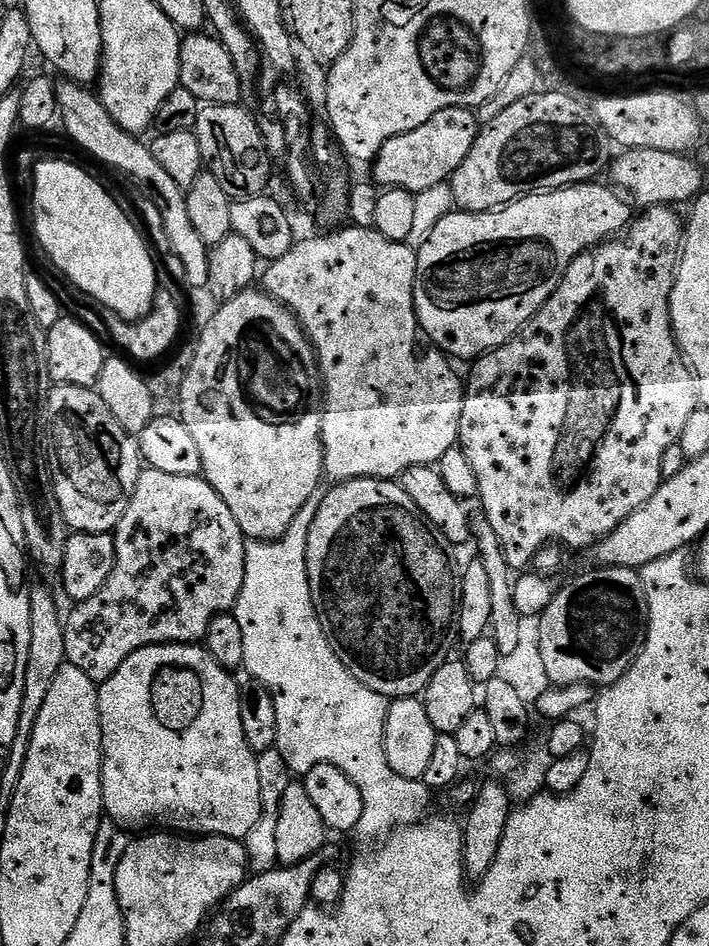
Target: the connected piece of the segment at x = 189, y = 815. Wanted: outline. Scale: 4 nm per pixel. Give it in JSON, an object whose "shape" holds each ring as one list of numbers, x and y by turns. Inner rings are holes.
{"shape":[[199,643,194,644,155,644,149,648,138,650,134,654,130,654,130,658,126,658,126,662,122,662,122,666,118,666,118,670,114,670,114,674,110,679,103,681,99,685,100,689,100,725,102,726,102,750,104,751,104,765,100,773,102,774,102,786,104,787,104,811,111,819,115,820,120,827,125,830,133,830,132,828,140,828,136,830,175,830,180,834,191,834,193,837,202,836,225,836,231,840,243,841,250,834,250,830,254,830,254,826,258,826,258,822,265,815,264,800,260,797,260,764,257,753,250,750,250,746,246,742,246,734,242,734,242,710,240,709,240,689,241,685,236,684,236,680,231,671,222,666,218,666,218,662,214,662,214,658,209,654,208,649]]}

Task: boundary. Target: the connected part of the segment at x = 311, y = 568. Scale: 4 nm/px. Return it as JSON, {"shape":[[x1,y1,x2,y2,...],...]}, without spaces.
{"shape":[[346,480,332,486,328,493,323,493,318,514,314,518,314,526,310,526,310,538,306,542,306,566,310,578,310,590,312,600,316,603,316,613,322,622,322,630,338,658,370,690,382,694,386,698,399,698,401,696,419,697,424,687,434,678,434,670,442,666,453,655,452,652,460,640,460,599,462,590,460,582,462,579,461,569,456,568,456,560,452,557,454,545,414,506,414,498,406,494,406,490,399,483,390,480]]}

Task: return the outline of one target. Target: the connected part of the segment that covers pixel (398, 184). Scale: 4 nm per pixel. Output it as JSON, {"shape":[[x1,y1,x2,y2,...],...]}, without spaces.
{"shape":[[471,108,442,110,434,114,430,122,422,122,418,130,410,130,398,138,390,138,390,142,382,146,376,159,371,161,371,179,381,189,401,188,413,194,451,181,458,166,466,162,466,154,470,154,470,146,474,146,481,127,477,113]]}

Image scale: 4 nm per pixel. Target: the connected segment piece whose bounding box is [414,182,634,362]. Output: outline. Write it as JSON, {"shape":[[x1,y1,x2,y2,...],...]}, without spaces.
{"shape":[[600,183,572,184,569,188,553,188,550,192,533,192,531,196,522,196,514,203,496,209,495,212,462,212,459,210,449,212,446,218,442,218,442,222,438,222,438,226,434,226,434,230,428,235,426,242,416,254,414,306,416,307,416,321,420,323,421,333,427,339,429,336,436,343,433,345,445,356,449,358,457,356,460,360,468,360,467,362,475,361,487,352,500,348,507,340,511,340,521,328,525,328,531,322,534,314,538,314,538,310,542,310,542,306,552,297,554,290,558,290,558,286,562,282,566,270,574,262,574,258,578,258,589,248,605,243,613,234,621,233,632,223,633,205,615,187,609,186,607,183,605,183,606,185]]}

